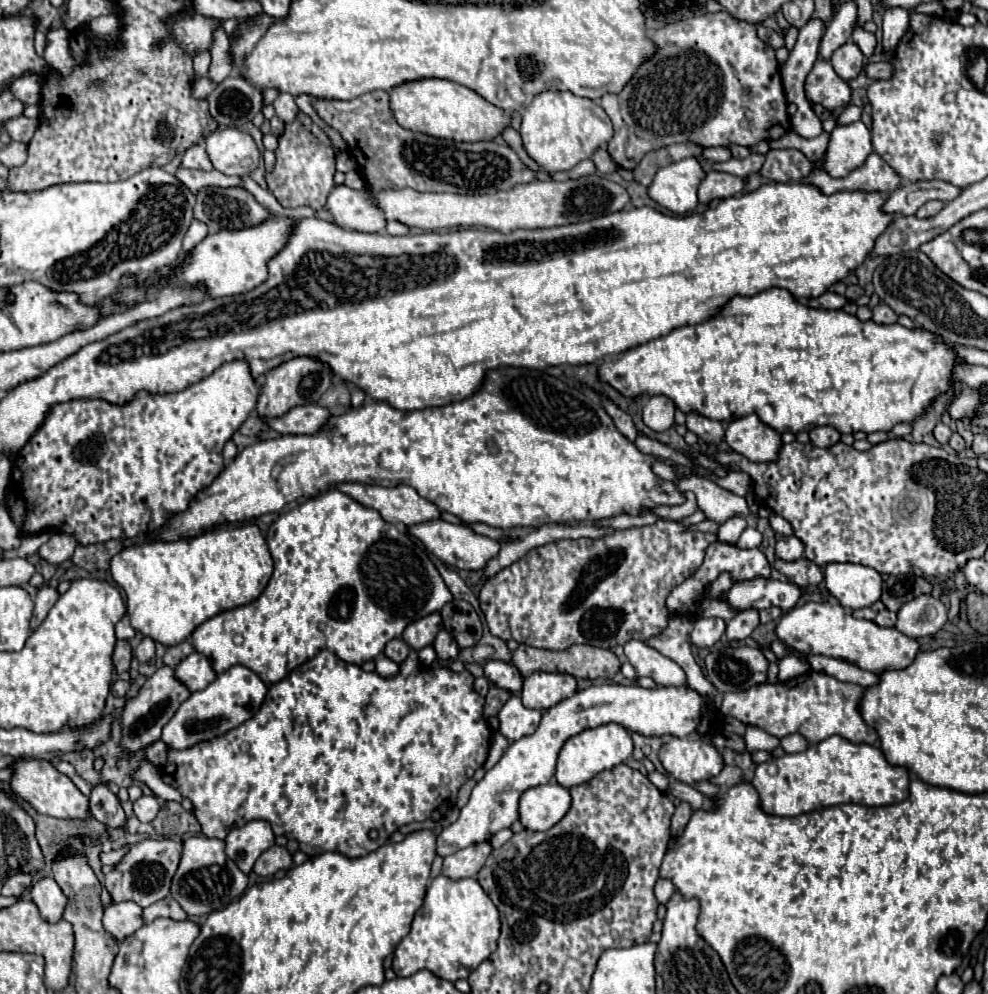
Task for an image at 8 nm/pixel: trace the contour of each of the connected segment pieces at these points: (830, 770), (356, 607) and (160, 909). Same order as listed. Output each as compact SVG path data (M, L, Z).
M830 736L804 752L798 754L784 754L782 758L772 758L756 766L756 774L752 778L754 788L758 790L760 796L760 806L766 814L774 816L798 816L804 812L812 812L818 808L826 806L836 806L836 804L866 804L866 806L886 806L886 804L896 804L902 802L908 796L908 784L910 784L910 774L906 768L900 766L890 766L884 758L884 754L870 746L870 744L854 744L842 736Z
M338 488L282 512L278 520L270 524L266 540L274 560L274 574L260 598L216 614L192 634L194 648L210 658L218 674L242 664L254 670L264 684L274 684L302 662L314 658L322 648L332 650L350 664L362 666L382 654L392 638L400 638L408 624L438 612L452 600L450 590L424 546L414 542L406 530L384 522L376 510L362 506Z
M162 898L158 902L154 902L152 906L148 906L144 910L144 920L152 922L156 918L172 918L172 920L186 920L186 912L182 912L182 906L172 898Z

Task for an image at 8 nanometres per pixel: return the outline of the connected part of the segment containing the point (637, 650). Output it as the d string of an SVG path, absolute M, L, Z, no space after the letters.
M630 640L624 644L624 654L628 662L634 666L638 676L650 676L658 686L686 686L684 670L662 656L656 648L650 648L642 640Z

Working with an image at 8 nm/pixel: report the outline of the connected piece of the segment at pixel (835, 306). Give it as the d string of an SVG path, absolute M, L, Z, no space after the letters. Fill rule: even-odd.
M824 292L818 298L808 300L810 308L822 308L822 310L840 310L846 304L846 298L836 292Z

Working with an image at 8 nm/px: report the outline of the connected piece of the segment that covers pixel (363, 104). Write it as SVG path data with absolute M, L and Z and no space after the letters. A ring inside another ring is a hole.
M386 90L366 92L354 100L312 98L312 106L318 116L342 136L366 184L374 184L374 192L414 188L418 192L494 194L534 180L534 172L522 164L510 146L496 142L452 142L402 128L392 116L390 94Z

